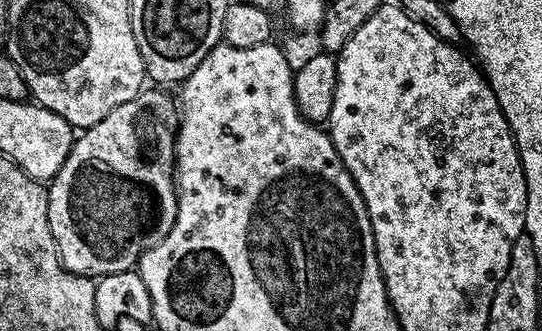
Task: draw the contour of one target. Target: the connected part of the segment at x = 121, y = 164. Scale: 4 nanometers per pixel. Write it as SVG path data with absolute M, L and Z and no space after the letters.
M150 90L140 92L138 96L133 97L129 102L117 106L117 110L105 114L105 118L101 118L101 122L97 122L91 128L82 129L74 137L71 149L61 166L61 170L57 170L55 177L49 181L49 187L47 188L49 230L53 230L53 242L57 242L57 250L59 251L61 262L73 274L102 278L109 274L132 271L138 265L141 257L143 257L143 253L148 252L153 246L157 246L157 242L161 242L161 238L165 238L165 234L169 234L169 230L175 224L175 215L179 209L173 175L175 150L177 147L177 108L176 105L175 108L171 105L170 98L163 93L166 91L155 91L159 92L150 92Z

